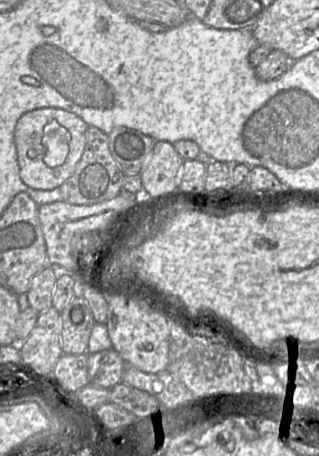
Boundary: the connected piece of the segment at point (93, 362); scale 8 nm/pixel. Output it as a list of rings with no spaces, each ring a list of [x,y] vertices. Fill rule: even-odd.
[[[113,348],[88,355],[88,372],[91,384],[111,389],[122,382],[125,361]]]

